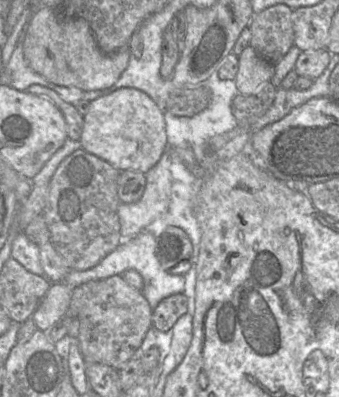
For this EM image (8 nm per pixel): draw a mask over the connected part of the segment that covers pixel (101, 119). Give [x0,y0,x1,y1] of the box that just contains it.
[80,87,168,174]

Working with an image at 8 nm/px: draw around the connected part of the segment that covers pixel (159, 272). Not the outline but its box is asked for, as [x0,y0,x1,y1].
[63,231,185,310]

